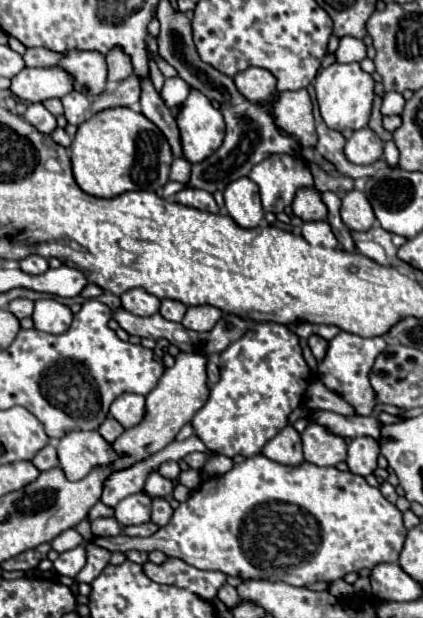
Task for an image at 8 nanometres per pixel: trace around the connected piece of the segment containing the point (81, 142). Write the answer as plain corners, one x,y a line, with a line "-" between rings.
114,106
94,114
78,126
70,160
74,178
86,194
114,198
130,190
160,190
168,182
172,150
160,128
144,114
126,106

